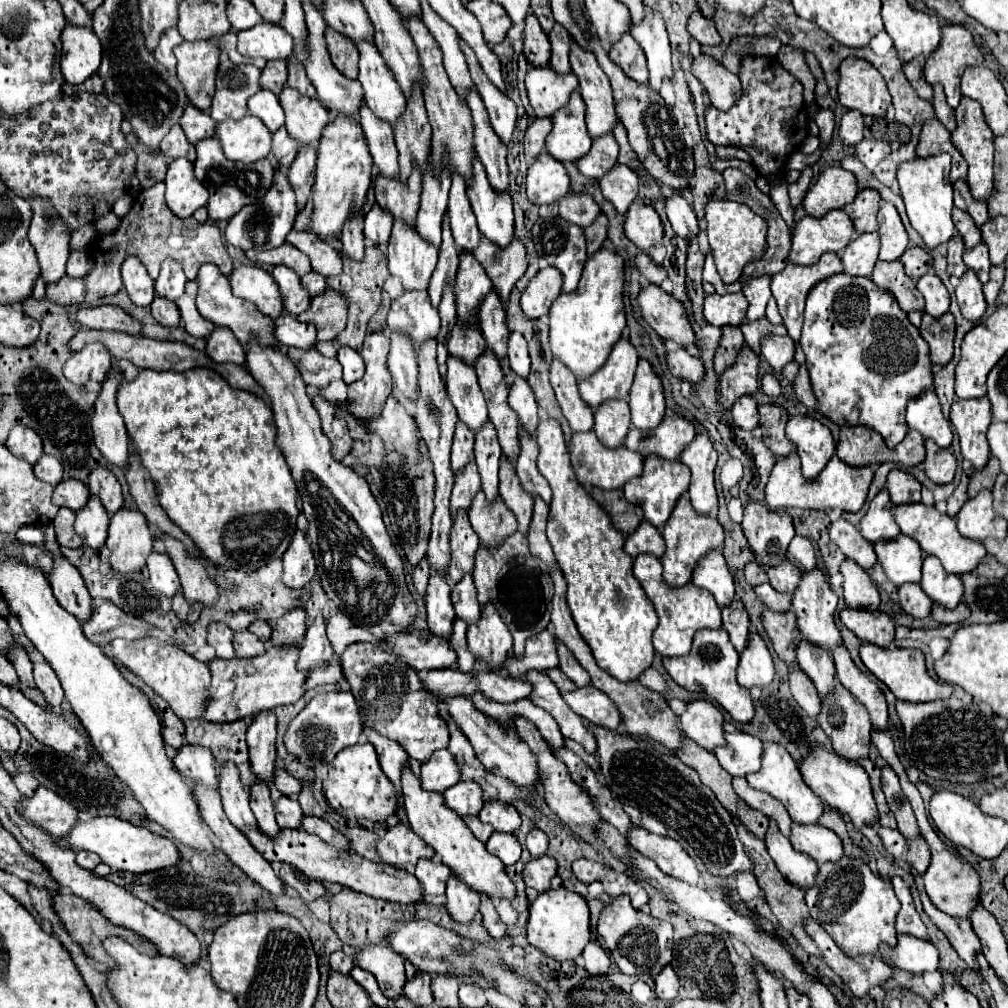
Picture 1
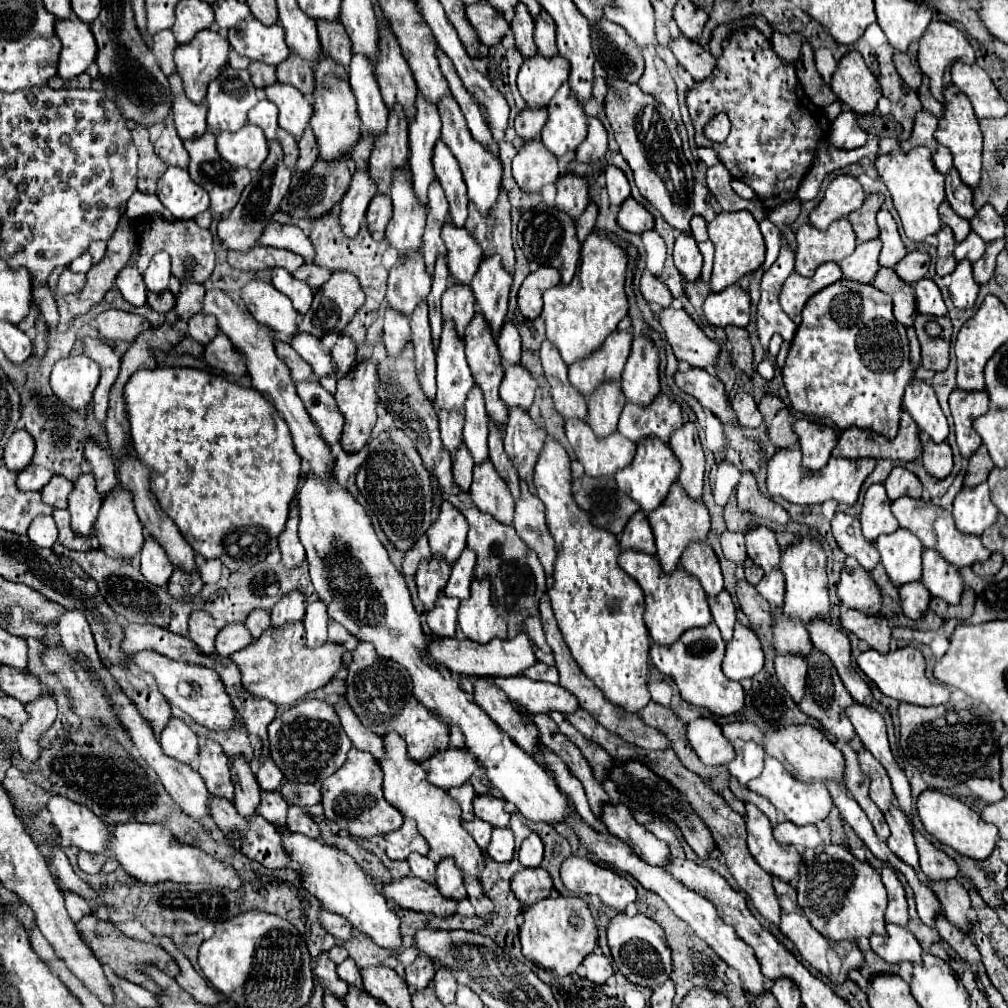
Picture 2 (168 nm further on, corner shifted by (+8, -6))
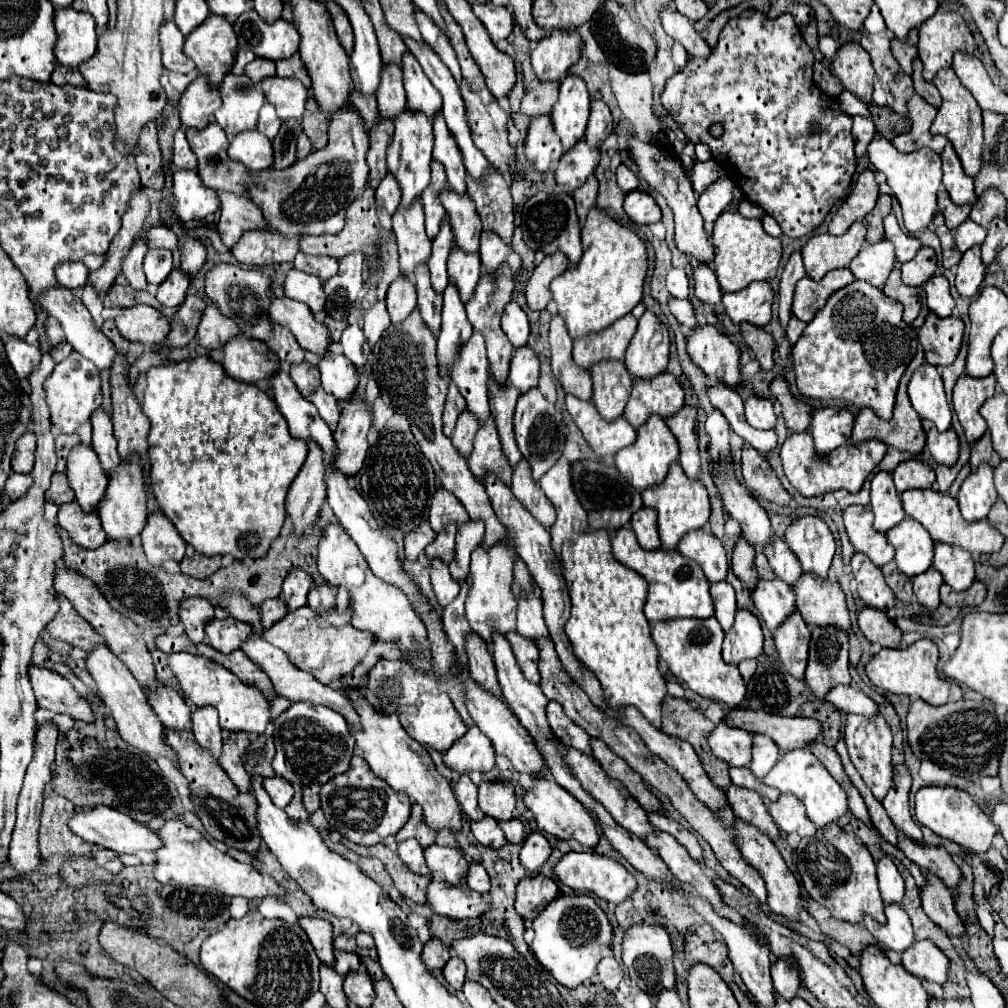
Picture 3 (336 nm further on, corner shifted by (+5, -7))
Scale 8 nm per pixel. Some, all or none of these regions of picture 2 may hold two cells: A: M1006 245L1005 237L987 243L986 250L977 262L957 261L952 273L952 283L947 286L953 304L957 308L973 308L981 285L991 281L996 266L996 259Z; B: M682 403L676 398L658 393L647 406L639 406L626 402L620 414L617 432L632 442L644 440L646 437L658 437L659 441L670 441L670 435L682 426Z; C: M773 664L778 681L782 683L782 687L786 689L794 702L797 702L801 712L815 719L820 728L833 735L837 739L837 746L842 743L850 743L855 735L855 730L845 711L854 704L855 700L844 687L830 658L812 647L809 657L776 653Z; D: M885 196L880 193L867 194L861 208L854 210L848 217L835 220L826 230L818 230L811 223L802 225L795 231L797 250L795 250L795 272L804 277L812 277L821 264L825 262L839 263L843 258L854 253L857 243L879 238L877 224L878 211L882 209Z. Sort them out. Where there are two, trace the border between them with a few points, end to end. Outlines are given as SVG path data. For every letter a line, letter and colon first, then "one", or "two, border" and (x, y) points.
A: two, border (973, 263), (973, 278), (980, 285)
B: one
C: two, border (807, 657), (804, 692), (798, 703)
D: two, border (847, 217), (846, 219), (853, 229), (857, 242)

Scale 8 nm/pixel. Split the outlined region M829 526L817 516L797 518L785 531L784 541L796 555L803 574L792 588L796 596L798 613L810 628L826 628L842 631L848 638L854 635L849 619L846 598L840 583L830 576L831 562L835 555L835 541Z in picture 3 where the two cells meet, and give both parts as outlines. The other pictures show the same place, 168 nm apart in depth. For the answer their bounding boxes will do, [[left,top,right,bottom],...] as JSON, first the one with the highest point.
[[784,516,835,581],[792,574,854,638]]

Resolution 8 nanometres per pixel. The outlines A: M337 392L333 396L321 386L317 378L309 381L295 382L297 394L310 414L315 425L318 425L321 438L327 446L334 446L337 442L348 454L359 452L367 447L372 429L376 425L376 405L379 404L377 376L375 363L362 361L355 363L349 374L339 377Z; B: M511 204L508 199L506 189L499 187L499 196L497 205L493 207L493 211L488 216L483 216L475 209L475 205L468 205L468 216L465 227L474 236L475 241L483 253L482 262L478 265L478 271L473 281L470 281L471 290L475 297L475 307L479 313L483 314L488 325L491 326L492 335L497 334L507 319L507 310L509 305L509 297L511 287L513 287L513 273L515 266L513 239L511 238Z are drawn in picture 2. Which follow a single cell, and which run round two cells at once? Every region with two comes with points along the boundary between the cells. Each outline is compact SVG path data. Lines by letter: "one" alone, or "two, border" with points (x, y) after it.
A: two, border (335, 396), (335, 403), (343, 418), (339, 441)
B: two, border (483, 257), (491, 256), (495, 253), (499, 257), (502, 266), (512, 273)

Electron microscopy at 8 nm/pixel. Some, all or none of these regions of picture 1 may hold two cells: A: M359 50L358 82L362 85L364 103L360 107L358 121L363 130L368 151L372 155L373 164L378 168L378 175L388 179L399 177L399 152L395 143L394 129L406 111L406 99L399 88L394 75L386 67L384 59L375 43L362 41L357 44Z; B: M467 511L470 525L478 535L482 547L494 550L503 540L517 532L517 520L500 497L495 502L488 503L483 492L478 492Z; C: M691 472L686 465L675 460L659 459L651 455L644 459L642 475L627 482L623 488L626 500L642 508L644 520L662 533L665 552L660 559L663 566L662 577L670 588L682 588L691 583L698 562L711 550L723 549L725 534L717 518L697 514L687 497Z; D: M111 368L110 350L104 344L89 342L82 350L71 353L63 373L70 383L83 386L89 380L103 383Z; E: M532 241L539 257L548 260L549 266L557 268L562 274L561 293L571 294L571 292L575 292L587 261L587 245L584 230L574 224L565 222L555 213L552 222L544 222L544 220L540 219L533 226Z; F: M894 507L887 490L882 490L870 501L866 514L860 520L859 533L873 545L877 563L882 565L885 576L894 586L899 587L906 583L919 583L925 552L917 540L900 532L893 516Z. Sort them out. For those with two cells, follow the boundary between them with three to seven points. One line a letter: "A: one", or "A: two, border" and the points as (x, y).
A: two, border (364, 102), (379, 119), (388, 123), (392, 129)
B: one
C: two, border (686, 495), (684, 494), (675, 503), (671, 514), (661, 529)
D: one
E: one
F: two, border (900, 533), (891, 539), (880, 539), (873, 545)

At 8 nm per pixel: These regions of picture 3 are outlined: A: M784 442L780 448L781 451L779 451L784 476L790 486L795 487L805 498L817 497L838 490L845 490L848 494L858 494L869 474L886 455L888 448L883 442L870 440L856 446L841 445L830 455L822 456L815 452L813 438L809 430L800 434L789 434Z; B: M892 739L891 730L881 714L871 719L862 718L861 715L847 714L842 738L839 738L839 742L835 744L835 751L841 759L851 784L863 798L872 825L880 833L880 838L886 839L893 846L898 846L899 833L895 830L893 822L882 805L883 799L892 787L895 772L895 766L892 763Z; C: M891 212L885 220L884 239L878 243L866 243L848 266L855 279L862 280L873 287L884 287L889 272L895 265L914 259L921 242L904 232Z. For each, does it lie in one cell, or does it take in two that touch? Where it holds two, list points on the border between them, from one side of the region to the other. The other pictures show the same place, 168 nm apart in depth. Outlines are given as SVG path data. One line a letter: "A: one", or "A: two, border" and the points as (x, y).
A: one
B: two, border (843, 737), (848, 757), (854, 768), (872, 794), (881, 802)
C: two, border (884, 239), (893, 246), (897, 264)

